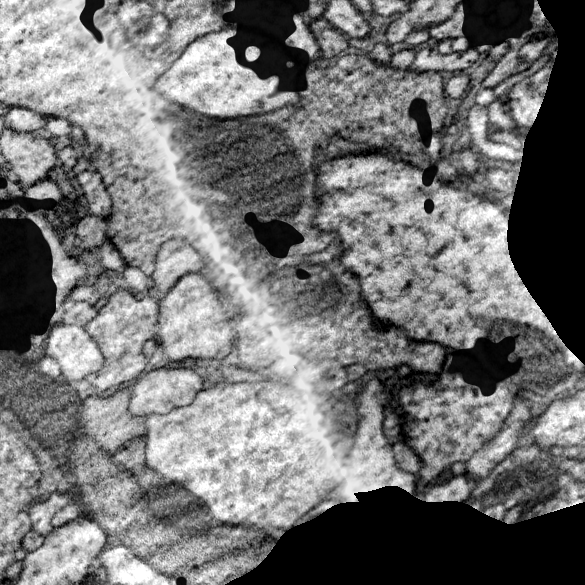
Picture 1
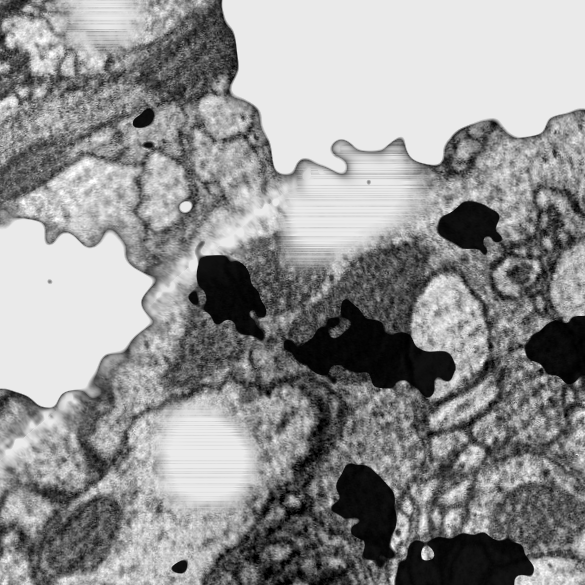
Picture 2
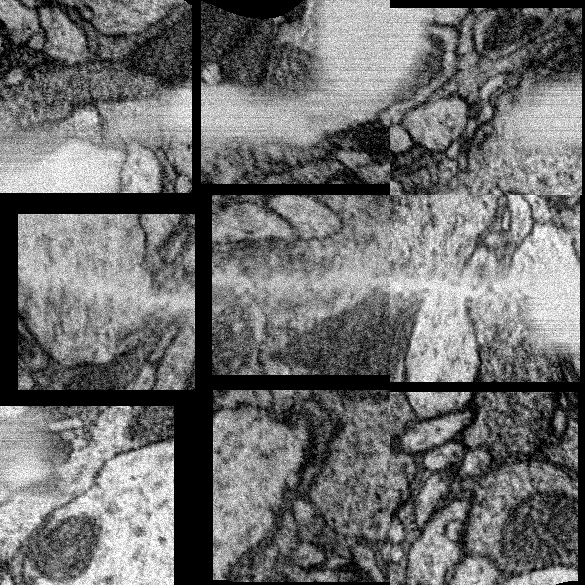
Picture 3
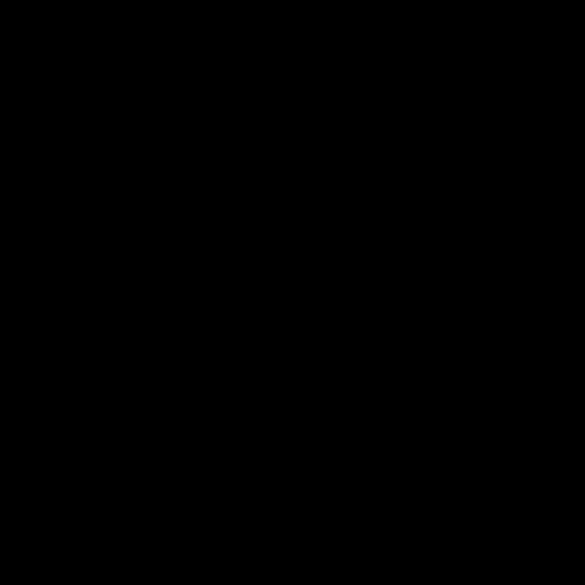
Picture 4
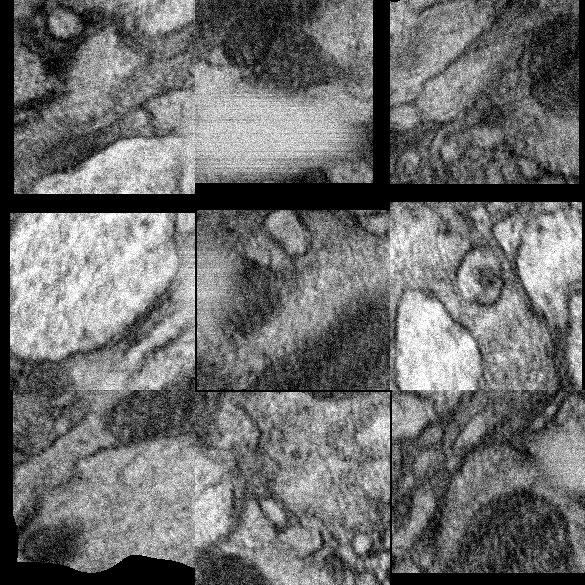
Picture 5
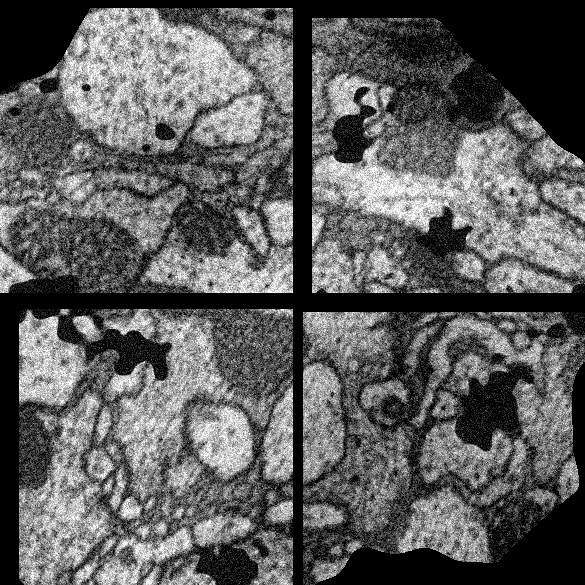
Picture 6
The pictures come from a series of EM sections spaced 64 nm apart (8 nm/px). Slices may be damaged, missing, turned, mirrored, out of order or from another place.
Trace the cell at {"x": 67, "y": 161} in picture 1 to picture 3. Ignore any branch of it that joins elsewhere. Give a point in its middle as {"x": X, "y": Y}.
{"x": 423, "y": 180}

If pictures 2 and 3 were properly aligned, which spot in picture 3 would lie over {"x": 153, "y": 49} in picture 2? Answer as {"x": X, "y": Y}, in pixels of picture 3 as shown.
{"x": 129, "y": 39}

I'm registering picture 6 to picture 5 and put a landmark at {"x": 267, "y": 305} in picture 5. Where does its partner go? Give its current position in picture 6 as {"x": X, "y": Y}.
{"x": 221, "y": 249}

